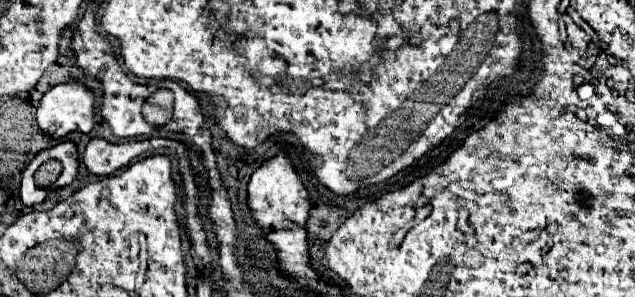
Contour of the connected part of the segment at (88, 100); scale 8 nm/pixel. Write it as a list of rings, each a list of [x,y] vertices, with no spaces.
[[[81,81],[55,85],[39,101],[37,123],[55,139],[69,131],[89,133],[95,125],[95,93]]]

